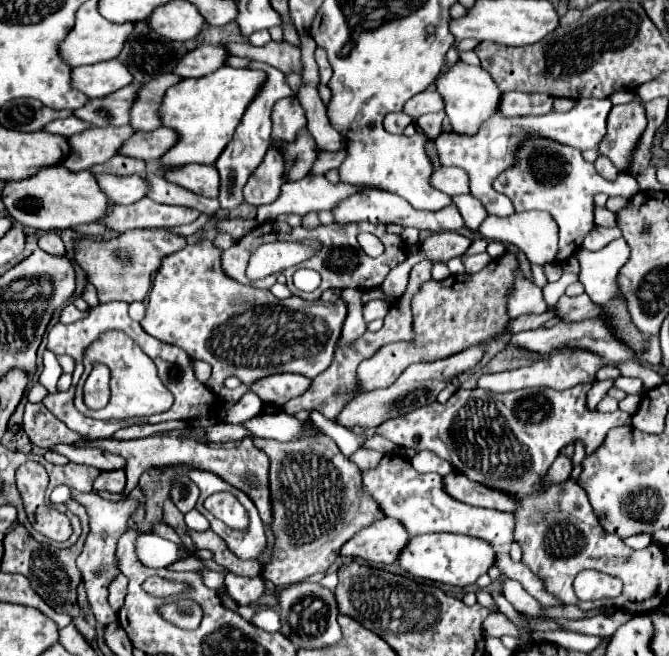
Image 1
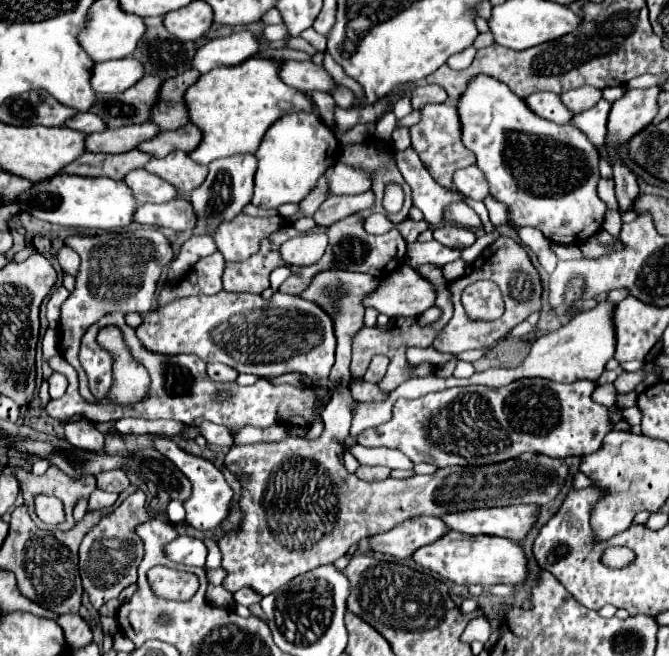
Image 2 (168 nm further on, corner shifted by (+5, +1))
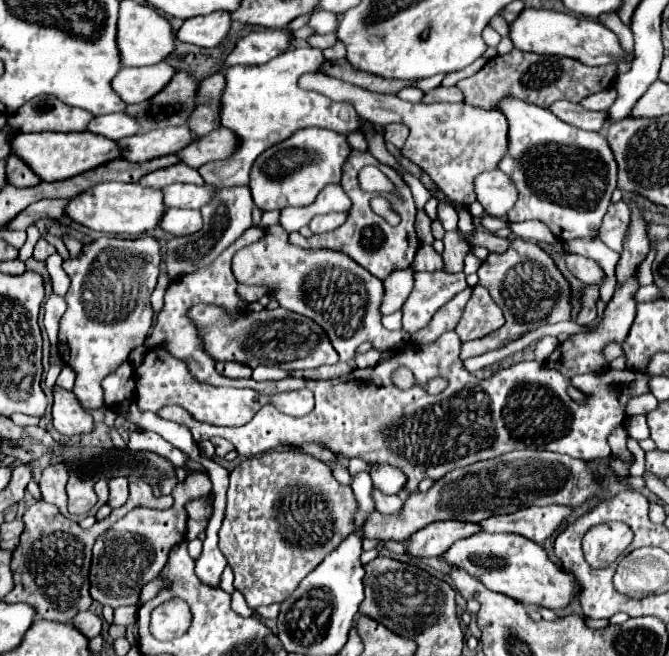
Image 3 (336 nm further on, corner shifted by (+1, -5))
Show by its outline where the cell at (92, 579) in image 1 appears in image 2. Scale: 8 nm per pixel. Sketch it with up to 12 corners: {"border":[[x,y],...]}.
{"border":[[138,489],[82,539],[78,571],[94,609],[136,583]]}

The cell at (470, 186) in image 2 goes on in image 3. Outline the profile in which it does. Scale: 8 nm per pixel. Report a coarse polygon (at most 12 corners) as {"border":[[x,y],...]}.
{"border":[[502,171],[476,177],[476,195],[492,217],[506,217],[518,201]]}

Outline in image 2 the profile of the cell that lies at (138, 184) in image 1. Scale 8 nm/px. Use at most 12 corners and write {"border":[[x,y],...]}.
{"border":[[134,169],[124,177],[138,203],[164,203],[178,193],[170,183]]}

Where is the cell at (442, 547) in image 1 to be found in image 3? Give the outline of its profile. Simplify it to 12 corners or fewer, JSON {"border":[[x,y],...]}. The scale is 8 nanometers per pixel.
{"border":[[476,533],[442,557],[524,605],[568,607],[582,591],[544,547]]}

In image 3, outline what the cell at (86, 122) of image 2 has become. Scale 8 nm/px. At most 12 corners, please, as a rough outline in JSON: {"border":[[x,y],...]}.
{"border":[[124,113],[94,117],[88,131],[108,139],[136,135],[140,125]]}

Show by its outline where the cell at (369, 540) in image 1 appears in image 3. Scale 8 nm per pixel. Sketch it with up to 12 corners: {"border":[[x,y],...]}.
{"border":[[436,521],[416,531],[408,549],[440,557],[458,539],[480,531],[476,523]]}

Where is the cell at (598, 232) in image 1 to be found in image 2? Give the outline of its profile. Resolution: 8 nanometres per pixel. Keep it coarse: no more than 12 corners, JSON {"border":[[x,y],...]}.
{"border":[[607,210],[603,223],[615,237],[622,227],[620,212]]}

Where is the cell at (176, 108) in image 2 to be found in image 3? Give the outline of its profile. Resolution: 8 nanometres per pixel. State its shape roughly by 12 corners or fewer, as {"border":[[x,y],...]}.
{"border":[[222,73],[200,83],[188,127],[198,137],[220,127]]}

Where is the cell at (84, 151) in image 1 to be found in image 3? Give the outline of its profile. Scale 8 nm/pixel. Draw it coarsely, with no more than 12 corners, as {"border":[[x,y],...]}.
{"border":[[184,127],[118,141],[124,159],[142,163],[178,153],[196,135]]}

